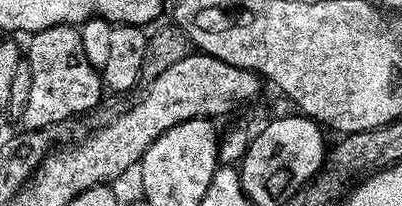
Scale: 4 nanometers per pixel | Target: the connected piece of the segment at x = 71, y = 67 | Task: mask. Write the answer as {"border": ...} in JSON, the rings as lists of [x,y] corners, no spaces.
{"border":[[[71,24],[50,26],[41,32],[31,33],[27,40],[26,59],[32,68],[32,77],[30,98],[22,113],[25,129],[63,124],[73,118],[83,117],[101,103],[102,76],[90,58],[86,58],[86,50],[82,50],[79,27]]]}

